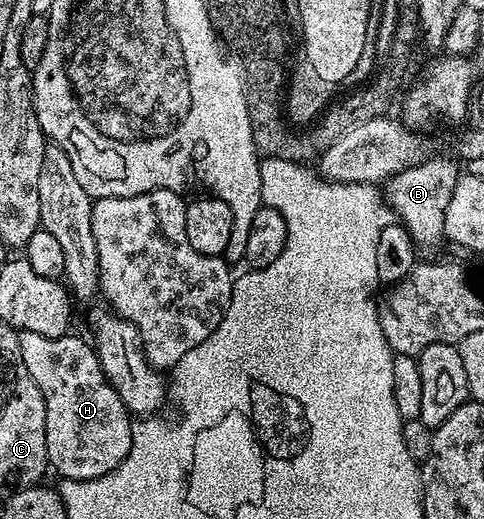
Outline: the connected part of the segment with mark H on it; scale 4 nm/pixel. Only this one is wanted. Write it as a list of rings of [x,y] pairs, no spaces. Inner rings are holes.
[[[39,332],[18,333],[19,348],[23,352],[23,364],[27,364],[27,372],[39,384],[45,401],[47,412],[47,456],[49,466],[61,473],[62,479],[91,480],[119,468],[123,460],[131,452],[131,432],[133,422],[129,409],[123,404],[119,392],[107,380],[101,362],[97,359],[97,351],[88,341],[73,338],[72,333],[62,338],[39,336]]]

